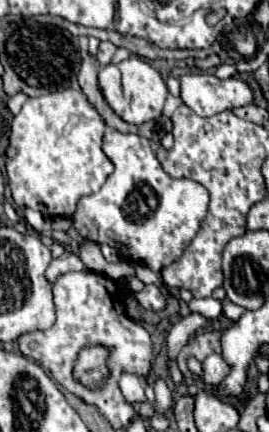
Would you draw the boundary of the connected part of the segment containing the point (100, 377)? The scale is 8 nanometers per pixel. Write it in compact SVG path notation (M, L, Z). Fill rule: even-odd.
M90 346L90 348L84 348L78 356L78 362L76 362L76 378L94 388L98 386L100 382L104 382L104 378L108 376L108 368L106 368L106 356L108 356L108 350L102 348L102 346Z

